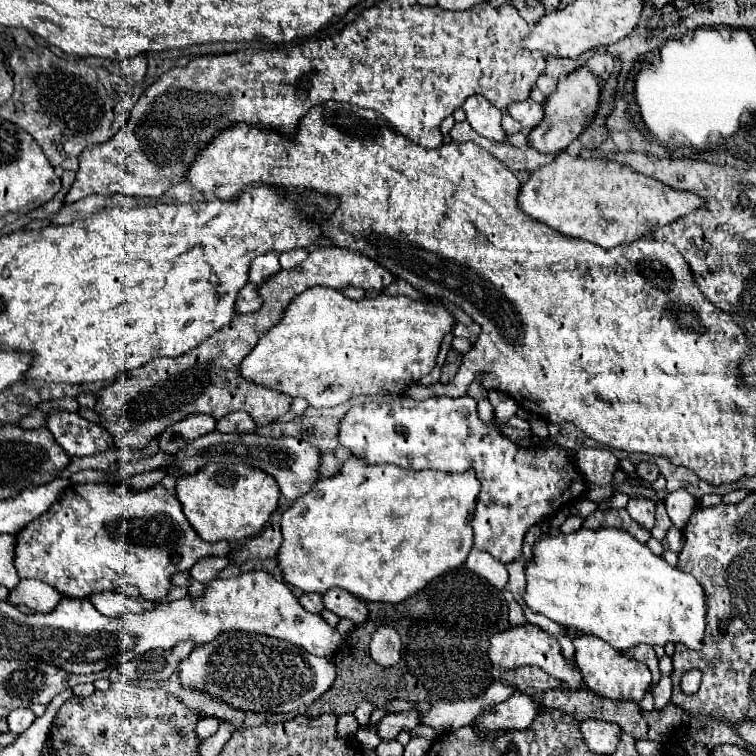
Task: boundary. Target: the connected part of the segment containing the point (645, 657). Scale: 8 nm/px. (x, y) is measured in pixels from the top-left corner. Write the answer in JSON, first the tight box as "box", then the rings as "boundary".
{"box":[624,644,660,686],"boundary":[[[640,644],[638,648],[630,648],[630,652],[624,652],[624,656],[634,658],[638,662],[644,662],[650,668],[650,672],[652,672],[652,686],[658,684],[660,670],[658,670],[658,658],[654,654],[654,648],[646,648],[646,644]]]}

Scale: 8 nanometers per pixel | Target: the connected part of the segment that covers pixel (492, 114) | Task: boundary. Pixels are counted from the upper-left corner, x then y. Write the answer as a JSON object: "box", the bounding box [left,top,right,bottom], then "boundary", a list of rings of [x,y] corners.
{"box":[462,96,506,142],"boundary":[[[470,96],[462,108],[466,112],[466,120],[480,136],[494,142],[506,140],[502,130],[502,110],[494,108],[484,96]]]}

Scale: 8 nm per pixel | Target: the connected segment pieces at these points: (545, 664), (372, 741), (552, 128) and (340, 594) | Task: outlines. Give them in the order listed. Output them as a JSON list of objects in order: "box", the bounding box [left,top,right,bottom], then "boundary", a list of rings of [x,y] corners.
[{"box":[488,624,582,690],"boundary":[[[522,624],[522,626],[514,626],[514,628],[506,628],[504,632],[498,632],[490,638],[490,646],[488,646],[488,658],[494,666],[498,666],[500,670],[512,670],[518,666],[528,666],[534,664],[538,668],[542,668],[544,672],[548,672],[550,676],[562,680],[568,690],[580,690],[582,688],[582,676],[578,670],[574,670],[574,666],[562,656],[560,652],[560,644],[554,636],[550,636],[548,632],[544,632],[540,626],[534,624]]]},{"box":[354,726,382,750],"boundary":[[[366,726],[366,728],[360,728],[356,734],[354,734],[356,742],[360,744],[362,750],[374,750],[382,740],[378,738],[376,734],[376,728],[374,726]]]},{"box":[528,66,602,154],"boundary":[[[582,66],[582,68],[574,70],[572,74],[568,74],[568,78],[558,82],[556,92],[546,98],[546,102],[544,102],[546,120],[542,120],[542,124],[528,134],[530,146],[536,148],[542,154],[566,150],[566,146],[574,138],[578,138],[578,134],[588,126],[588,112],[590,112],[590,122],[596,116],[598,102],[600,102],[600,92],[602,92],[600,78],[592,70]]]},{"box":[322,588,368,624],"boundary":[[[330,588],[330,592],[326,592],[322,598],[324,606],[340,618],[348,618],[354,624],[362,624],[364,620],[368,620],[366,604],[342,588]]]}]

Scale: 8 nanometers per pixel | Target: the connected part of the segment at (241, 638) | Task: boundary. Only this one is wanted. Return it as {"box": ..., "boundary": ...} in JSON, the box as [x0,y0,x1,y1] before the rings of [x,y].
{"box":[178,632,336,714],"boundary":[[[226,632],[218,640],[194,648],[182,664],[178,664],[180,686],[206,692],[230,708],[242,712],[274,712],[286,714],[308,708],[334,682],[336,666],[322,656],[314,656],[294,644],[248,632]]]}

